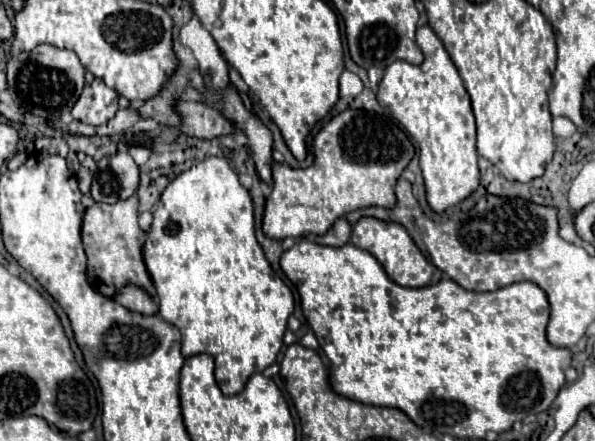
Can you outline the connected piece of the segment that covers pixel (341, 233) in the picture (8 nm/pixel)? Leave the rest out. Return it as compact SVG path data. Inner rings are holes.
M338 218L338 220L334 222L334 226L332 226L326 234L316 236L314 242L324 244L324 246L344 246L344 244L348 242L348 238L350 238L350 230L352 230L352 228L350 228L348 220L346 220L346 218Z

